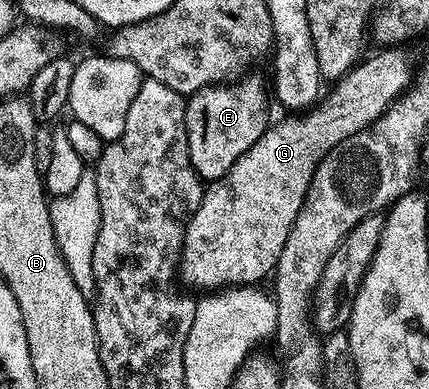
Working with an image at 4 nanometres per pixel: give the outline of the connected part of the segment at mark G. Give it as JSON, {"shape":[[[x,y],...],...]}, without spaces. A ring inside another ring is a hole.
{"shape":[[[381,49],[370,59],[362,58],[334,84],[329,100],[327,95],[324,102],[314,106],[304,117],[289,117],[293,119],[274,122],[266,127],[263,137],[259,137],[259,141],[255,141],[255,145],[251,145],[251,149],[247,149],[247,153],[231,165],[222,179],[214,179],[205,187],[199,209],[185,227],[185,248],[181,251],[179,268],[184,280],[186,277],[197,287],[209,287],[205,289],[221,289],[226,285],[257,285],[262,282],[260,279],[268,275],[270,278],[276,272],[279,253],[283,253],[283,245],[287,245],[287,233],[291,233],[291,225],[295,225],[295,217],[309,191],[317,164],[332,147],[361,128],[369,127],[409,90],[409,59],[401,51],[404,50]]]}

